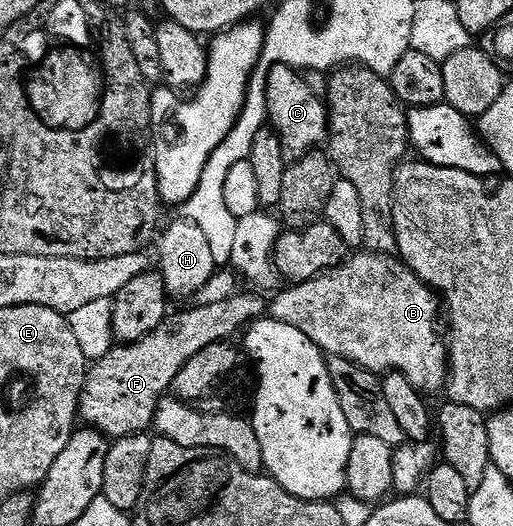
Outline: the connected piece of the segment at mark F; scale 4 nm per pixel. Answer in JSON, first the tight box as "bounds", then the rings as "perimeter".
{"bounds":[79,291,269,439],"perimeter":[[[255,291],[251,293],[236,292],[229,299],[221,299],[221,303],[209,303],[208,305],[192,304],[192,309],[184,313],[168,312],[167,318],[145,339],[120,344],[111,348],[108,353],[98,361],[94,362],[87,370],[87,382],[81,395],[79,404],[79,415],[84,426],[97,429],[108,439],[128,437],[134,433],[147,433],[154,426],[155,412],[163,401],[163,398],[172,392],[177,375],[181,375],[181,367],[197,355],[197,351],[205,351],[218,341],[230,342],[234,333],[242,334],[252,323],[260,320],[268,312],[269,305],[266,300],[262,301],[260,294]]]}

